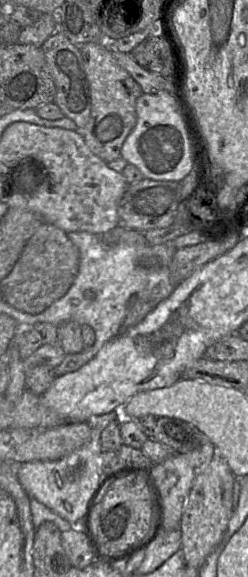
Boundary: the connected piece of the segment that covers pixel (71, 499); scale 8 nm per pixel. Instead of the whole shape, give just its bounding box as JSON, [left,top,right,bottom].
[16,412,116,526]

